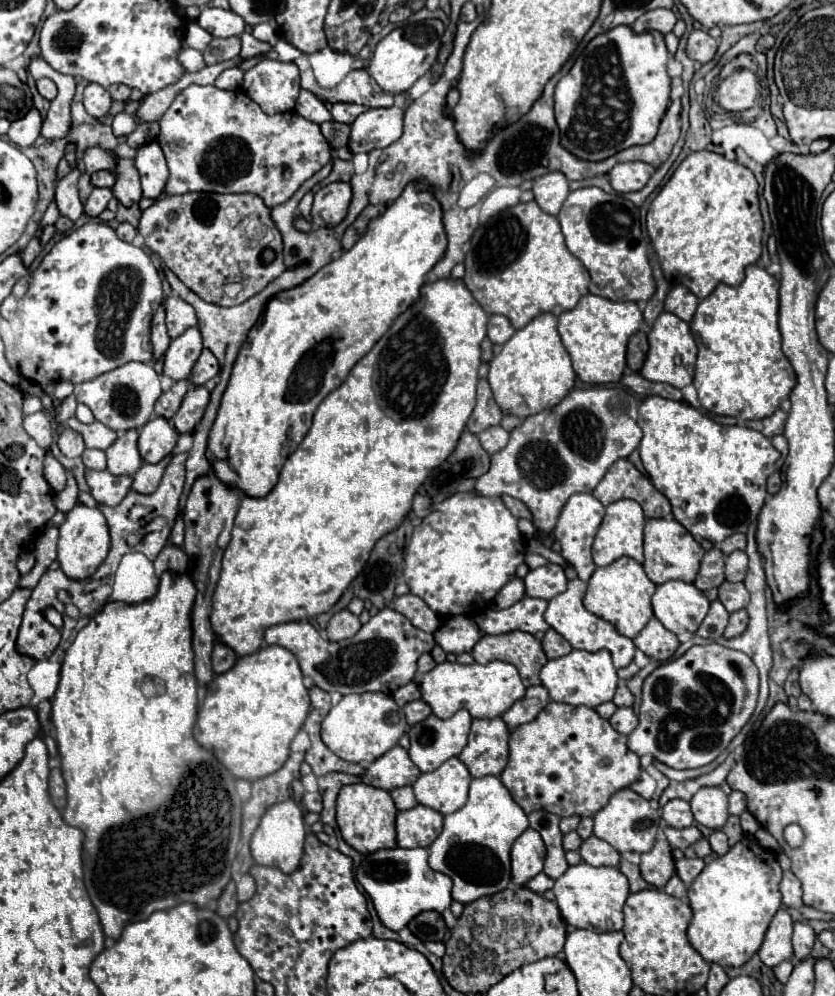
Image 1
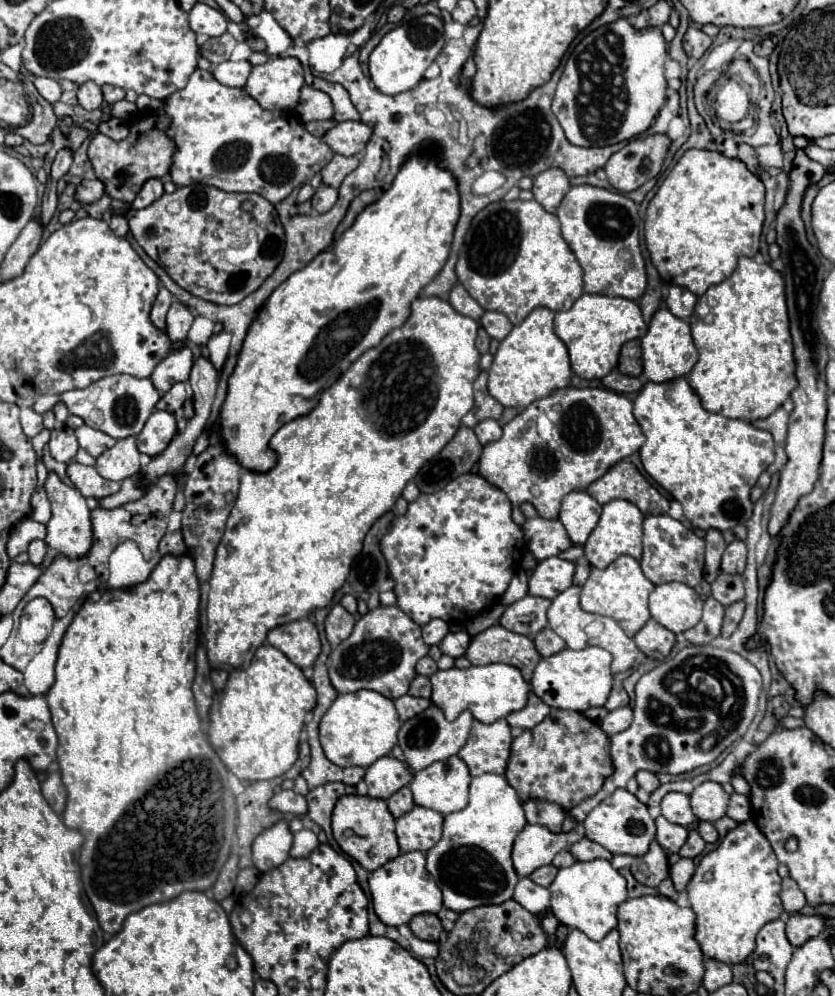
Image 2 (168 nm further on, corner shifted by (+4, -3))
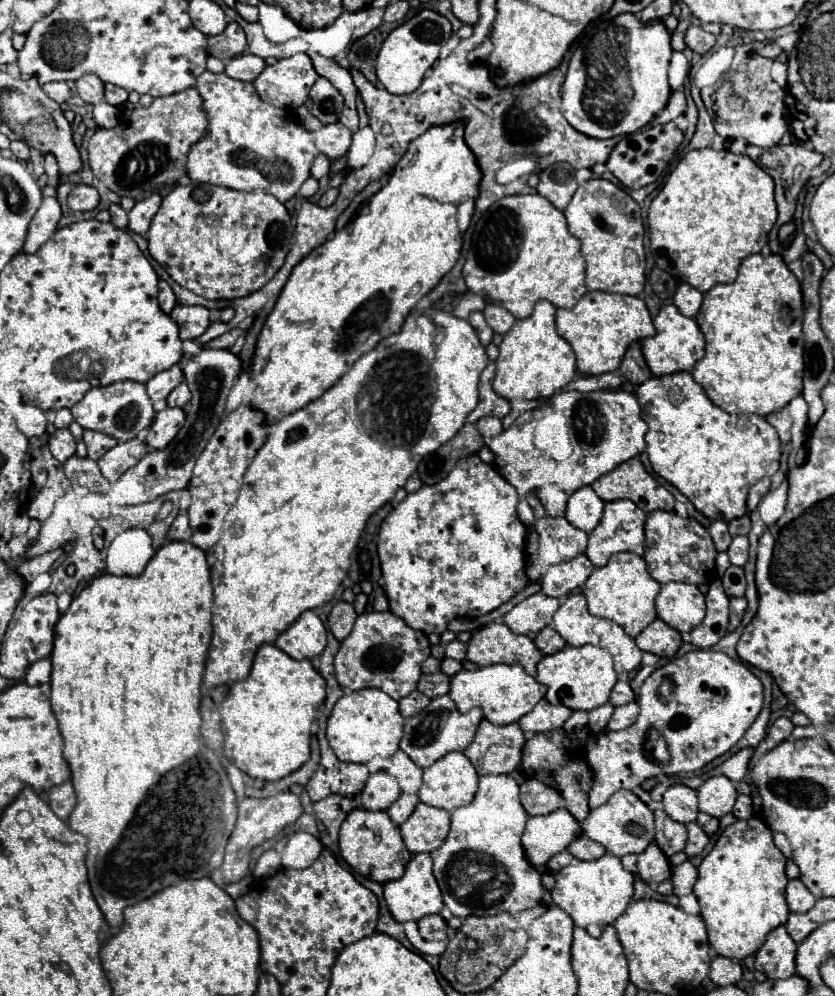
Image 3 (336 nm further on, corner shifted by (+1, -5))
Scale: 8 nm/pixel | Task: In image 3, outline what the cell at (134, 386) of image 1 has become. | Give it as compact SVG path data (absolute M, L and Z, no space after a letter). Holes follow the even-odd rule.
M118 380L118 382L106 384L102 388L90 388L90 392L86 392L86 396L78 404L74 404L70 410L72 410L74 420L80 426L106 432L106 434L114 436L116 440L136 438L142 430L150 428L150 424L154 422L154 416L156 416L156 408L146 392L146 386L142 382L134 382L134 380Z

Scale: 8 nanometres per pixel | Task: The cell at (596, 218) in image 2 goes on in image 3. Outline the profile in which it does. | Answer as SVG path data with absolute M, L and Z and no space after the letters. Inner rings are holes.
M586 180L580 184L564 210L568 232L582 242L586 260L586 288L614 294L638 296L646 286L646 252L644 224L640 206L618 186L608 180Z

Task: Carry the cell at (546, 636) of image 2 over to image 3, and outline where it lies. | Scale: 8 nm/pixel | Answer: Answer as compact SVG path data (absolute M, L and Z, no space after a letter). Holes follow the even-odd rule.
M546 626L542 632L538 632L534 642L536 642L536 646L538 646L538 650L542 654L554 654L554 652L558 652L558 650L562 650L566 646L564 638L550 626Z

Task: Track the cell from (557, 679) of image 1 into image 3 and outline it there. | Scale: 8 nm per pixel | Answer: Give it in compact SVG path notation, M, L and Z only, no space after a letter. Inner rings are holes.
M566 646L564 650L542 656L538 664L538 682L548 688L546 700L550 704L564 704L570 710L594 710L602 704L608 704L608 696L618 682L618 674L614 670L614 662L606 648L598 646Z

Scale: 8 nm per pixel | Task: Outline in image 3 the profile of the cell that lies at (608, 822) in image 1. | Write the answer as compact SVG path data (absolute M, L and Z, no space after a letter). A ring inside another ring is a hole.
M618 790L604 806L590 810L582 828L590 840L600 842L614 856L640 854L654 842L654 812L630 790Z

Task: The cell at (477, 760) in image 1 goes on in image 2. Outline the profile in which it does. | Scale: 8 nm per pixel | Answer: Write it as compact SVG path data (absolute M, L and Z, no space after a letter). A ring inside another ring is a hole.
M503 718L493 724L475 720L467 744L459 750L459 758L469 766L473 776L485 772L505 774L511 740L511 728Z

